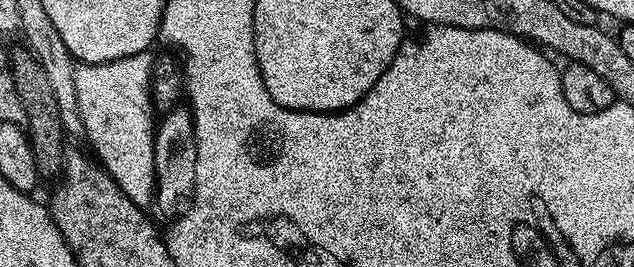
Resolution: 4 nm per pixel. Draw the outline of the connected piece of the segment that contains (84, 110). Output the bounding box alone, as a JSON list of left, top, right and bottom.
[74,52,156,206]

